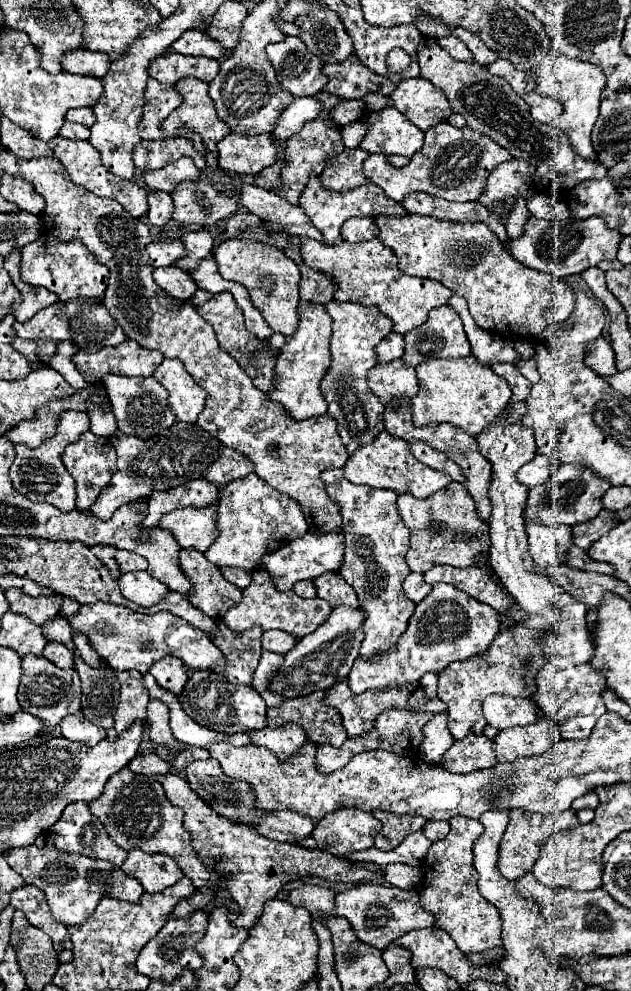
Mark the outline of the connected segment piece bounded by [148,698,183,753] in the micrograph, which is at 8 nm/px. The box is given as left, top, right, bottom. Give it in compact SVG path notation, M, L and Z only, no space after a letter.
M150 700L148 704L148 724L150 724L150 738L154 744L165 744L177 753L183 750L183 744L175 741L169 724L169 710L164 702Z

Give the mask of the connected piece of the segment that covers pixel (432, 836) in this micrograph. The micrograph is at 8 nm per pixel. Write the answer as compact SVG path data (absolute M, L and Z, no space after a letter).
M426 822L426 826L424 826L424 836L426 836L428 840L436 842L436 840L446 838L448 830L450 830L450 824L448 824L448 822Z

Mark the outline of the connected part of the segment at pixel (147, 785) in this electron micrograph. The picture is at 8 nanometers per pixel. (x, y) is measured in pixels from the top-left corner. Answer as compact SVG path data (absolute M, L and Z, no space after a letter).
M124 766L106 782L102 796L88 802L88 810L102 820L110 838L120 848L124 850L140 848L148 854L164 852L180 864L182 872L192 880L192 884L198 890L208 884L210 874L206 872L202 862L196 858L196 852L190 846L190 834L182 828L182 808L176 808L174 804L170 804L158 780L148 778L144 774L134 774L128 766Z

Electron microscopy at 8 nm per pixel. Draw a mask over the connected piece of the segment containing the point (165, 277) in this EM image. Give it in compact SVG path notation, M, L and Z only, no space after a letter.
M168 266L168 268L154 268L152 272L156 284L172 294L174 298L180 298L180 300L190 300L192 294L198 290L196 282L192 280L192 276L188 272L182 272L180 268L176 266Z

